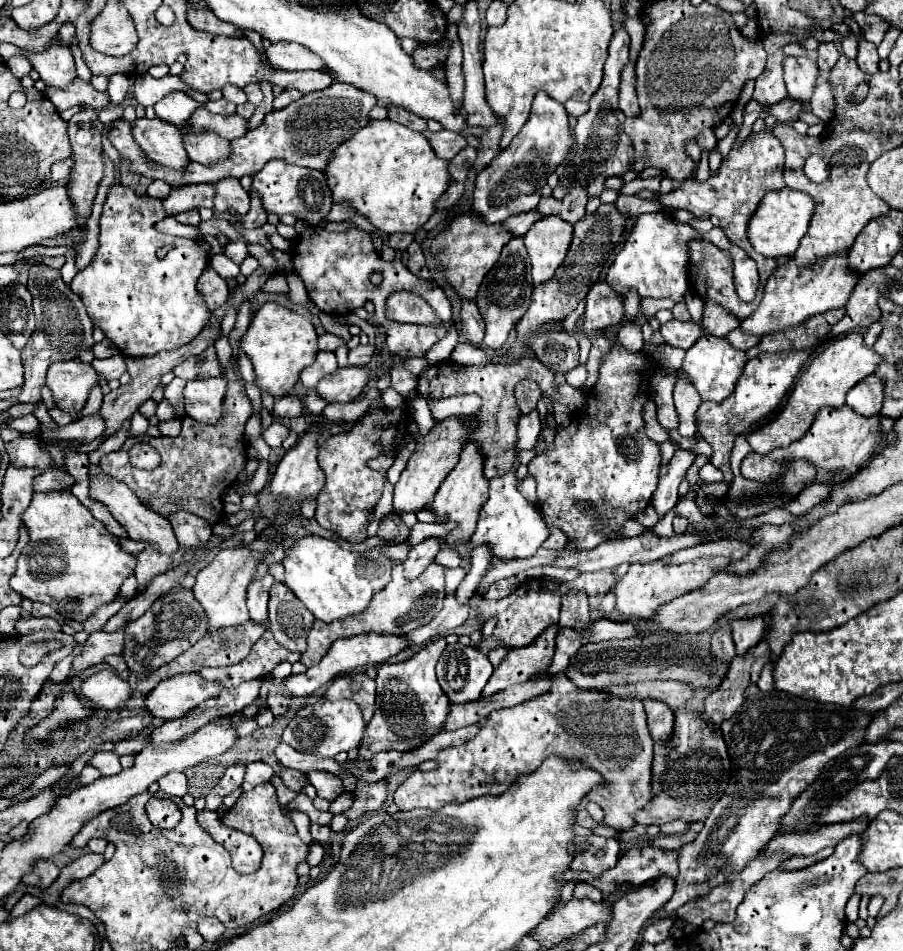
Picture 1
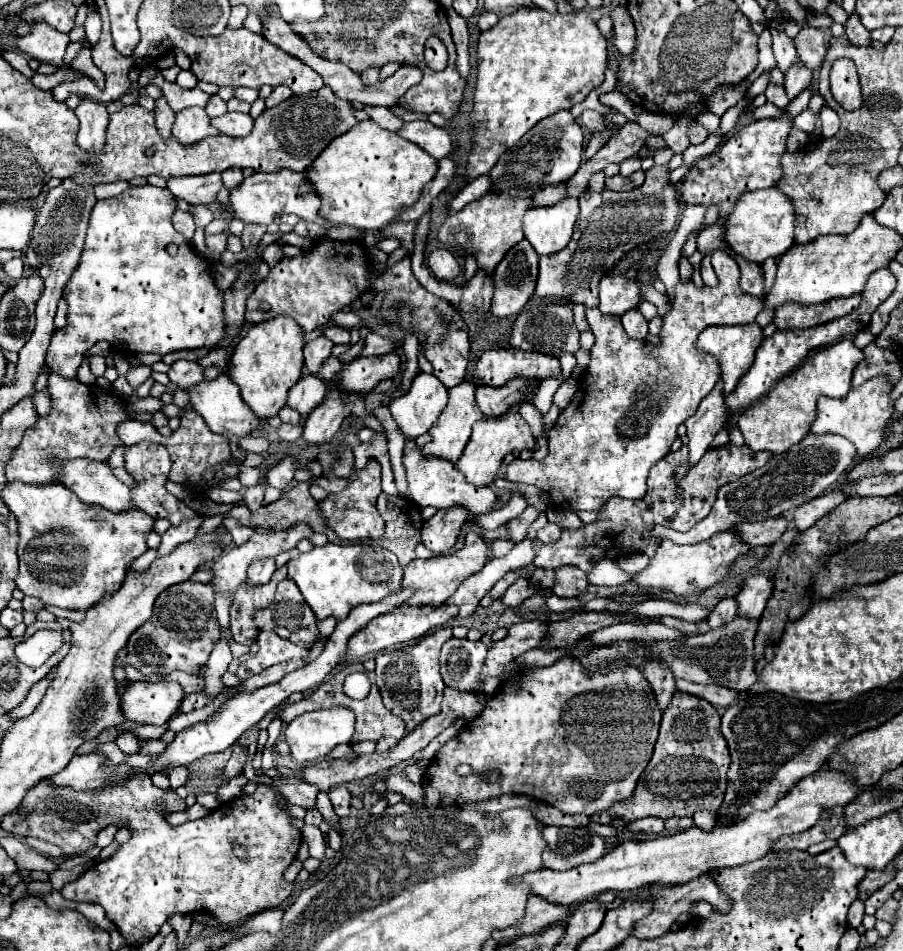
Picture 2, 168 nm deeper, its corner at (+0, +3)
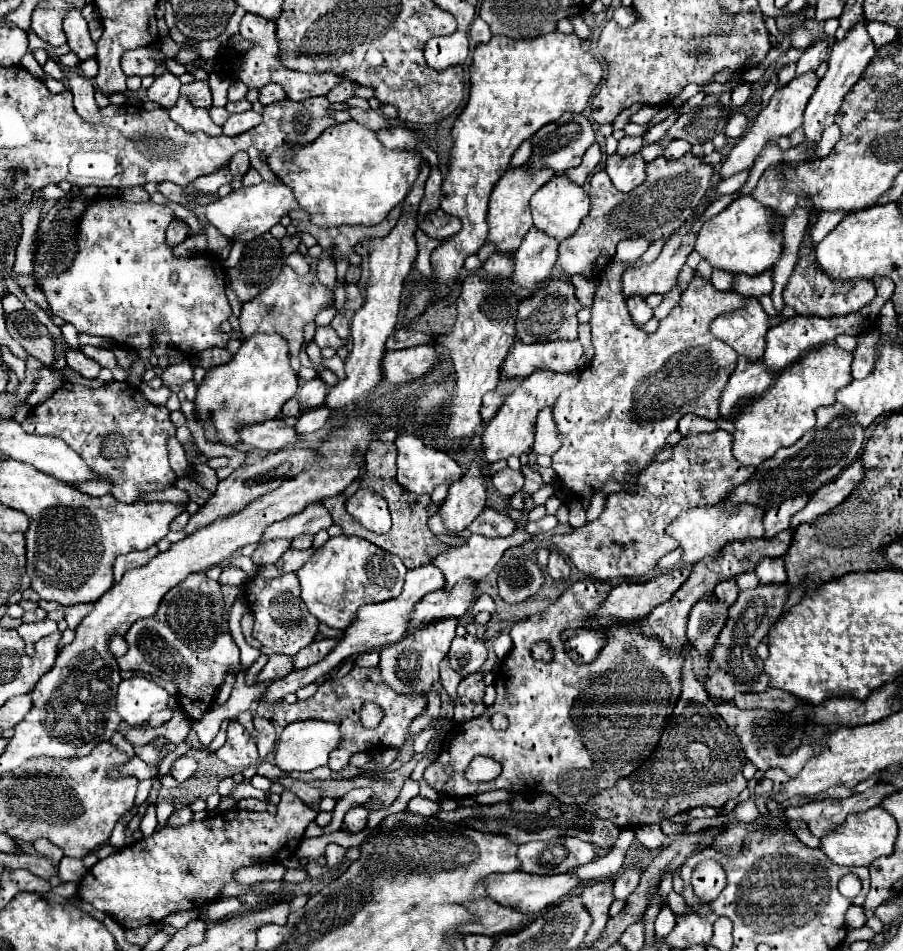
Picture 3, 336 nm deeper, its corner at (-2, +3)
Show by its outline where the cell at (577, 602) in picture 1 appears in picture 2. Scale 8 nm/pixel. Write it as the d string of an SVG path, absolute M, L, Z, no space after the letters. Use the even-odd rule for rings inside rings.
M562 566L556 572L556 580L552 586L552 592L562 598L574 598L578 594L584 594L588 590L588 578L586 574L576 566Z

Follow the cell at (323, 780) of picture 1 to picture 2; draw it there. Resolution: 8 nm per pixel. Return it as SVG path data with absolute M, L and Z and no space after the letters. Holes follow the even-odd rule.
M344 786L332 788L332 790L328 790L328 796L330 796L330 800L332 800L334 812L336 812L340 818L348 818L348 816L352 814L350 792L348 792L348 788L344 788Z

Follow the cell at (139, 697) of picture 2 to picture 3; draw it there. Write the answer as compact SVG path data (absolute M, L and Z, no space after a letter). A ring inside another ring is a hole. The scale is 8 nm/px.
M136 676L130 680L122 680L118 686L118 714L130 726L144 726L154 712L160 712L168 706L170 694L146 680L144 676Z

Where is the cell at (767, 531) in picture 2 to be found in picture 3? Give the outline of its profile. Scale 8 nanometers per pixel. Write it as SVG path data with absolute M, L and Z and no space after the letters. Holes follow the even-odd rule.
M792 498L790 502L782 502L782 506L764 514L764 538L774 538L780 532L790 528L790 520L796 512L806 506L808 498Z

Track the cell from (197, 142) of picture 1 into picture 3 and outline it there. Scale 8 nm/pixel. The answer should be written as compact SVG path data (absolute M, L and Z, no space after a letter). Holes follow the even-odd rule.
M180 98L176 102L176 106L172 106L168 112L170 112L170 118L178 126L182 126L186 132L200 132L202 130L210 136L222 134L222 128L212 122L212 118L208 116L208 110L194 108L186 98Z

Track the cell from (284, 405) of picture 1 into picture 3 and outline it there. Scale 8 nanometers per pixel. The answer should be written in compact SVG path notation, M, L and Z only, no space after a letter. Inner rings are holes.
M320 378L308 380L302 384L302 388L298 390L298 402L302 404L302 408L310 410L310 408L318 408L324 406L324 398L326 398L326 384Z

